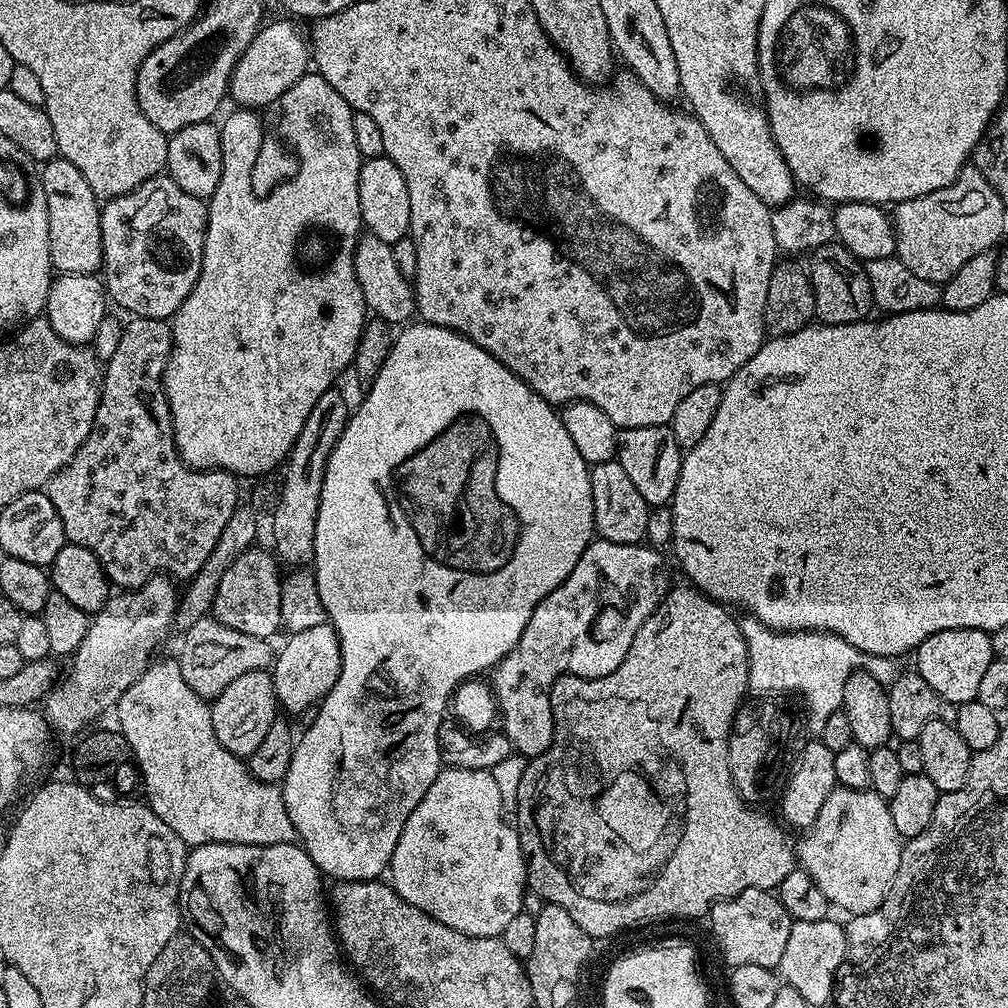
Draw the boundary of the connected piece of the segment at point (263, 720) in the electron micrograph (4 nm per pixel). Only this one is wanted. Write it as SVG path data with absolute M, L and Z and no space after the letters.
M251 668L246 674L238 674L222 694L211 701L212 725L214 734L230 754L246 758L258 750L262 737L270 730L270 726L278 718L276 691L271 671L263 668Z

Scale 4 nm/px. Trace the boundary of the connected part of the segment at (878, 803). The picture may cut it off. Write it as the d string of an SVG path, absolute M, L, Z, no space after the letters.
M837 786L826 798L822 810L812 827L803 833L798 843L798 864L818 882L818 890L826 894L833 909L841 908L852 916L861 916L867 912L876 912L892 891L898 876L898 862L902 862L904 844L898 829L894 827L894 818L890 818L888 800L867 788L850 790Z

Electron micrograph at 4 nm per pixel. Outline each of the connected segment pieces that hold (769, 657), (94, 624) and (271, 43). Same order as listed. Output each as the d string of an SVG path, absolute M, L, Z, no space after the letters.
M747 614L739 617L742 638L746 642L748 651L748 686L756 694L776 694L772 692L797 692L804 699L804 708L808 713L804 720L808 723L808 736L819 738L822 729L826 726L830 714L841 711L844 706L844 691L846 682L856 672L867 672L868 675L878 678L885 686L892 683L898 675L897 661L890 656L865 656L850 642L846 642L841 636L835 636L832 632L777 632L774 628L768 628L756 616Z
M167 575L151 576L142 586L131 590L120 590L109 595L108 601L88 621L88 633L82 638L82 646L70 657L72 665L68 668L68 677L61 679L48 691L42 701L44 719L48 721L53 733L76 732L96 720L104 711L115 709L116 703L130 685L144 673L152 657L152 650L166 628L172 628L176 619L178 588Z
M276 20L273 24L265 23L259 34L250 42L250 46L246 46L242 58L234 66L232 77L228 83L228 96L236 103L233 105L244 110L261 110L260 108L266 107L267 104L275 105L286 94L286 90L290 90L290 86L294 86L294 82L298 82L298 78L302 78L309 71L309 41L305 37L303 40L299 30L291 24L293 21L288 20Z

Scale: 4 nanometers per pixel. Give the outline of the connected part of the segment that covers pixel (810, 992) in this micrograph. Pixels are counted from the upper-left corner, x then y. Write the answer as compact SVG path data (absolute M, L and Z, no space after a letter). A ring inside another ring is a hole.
M825 918L818 922L802 922L798 920L792 925L790 939L786 941L786 951L782 954L782 962L778 972L782 977L783 983L787 987L798 990L798 994L802 994L802 998L806 998L806 1002L810 1006L824 1004L827 1000L829 1003L833 999L838 977L848 958L848 939L844 929L845 925L843 923L835 924L832 918Z

